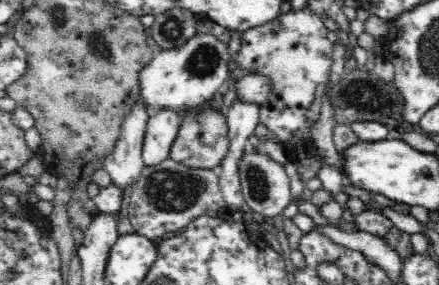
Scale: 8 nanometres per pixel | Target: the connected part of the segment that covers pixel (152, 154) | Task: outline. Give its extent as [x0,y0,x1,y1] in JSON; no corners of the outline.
[142,110,183,166]

